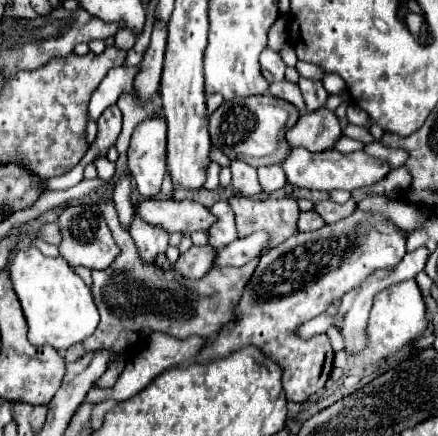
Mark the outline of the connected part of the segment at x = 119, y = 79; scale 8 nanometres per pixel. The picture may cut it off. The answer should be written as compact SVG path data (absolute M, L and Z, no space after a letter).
M120 66L120 68L108 70L106 78L92 94L92 100L88 106L90 120L98 120L102 110L116 104L122 94L134 94L134 78L138 72L140 72L140 66Z

